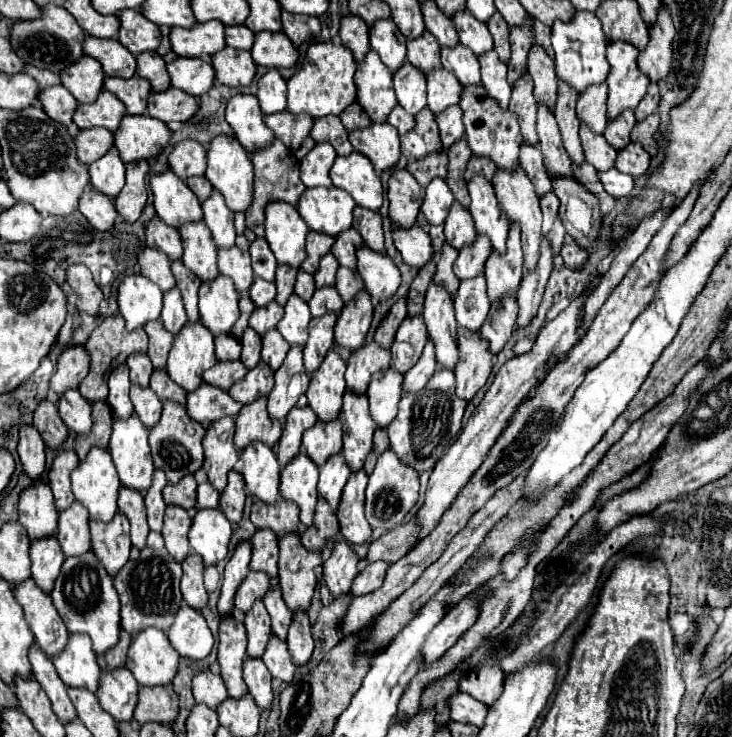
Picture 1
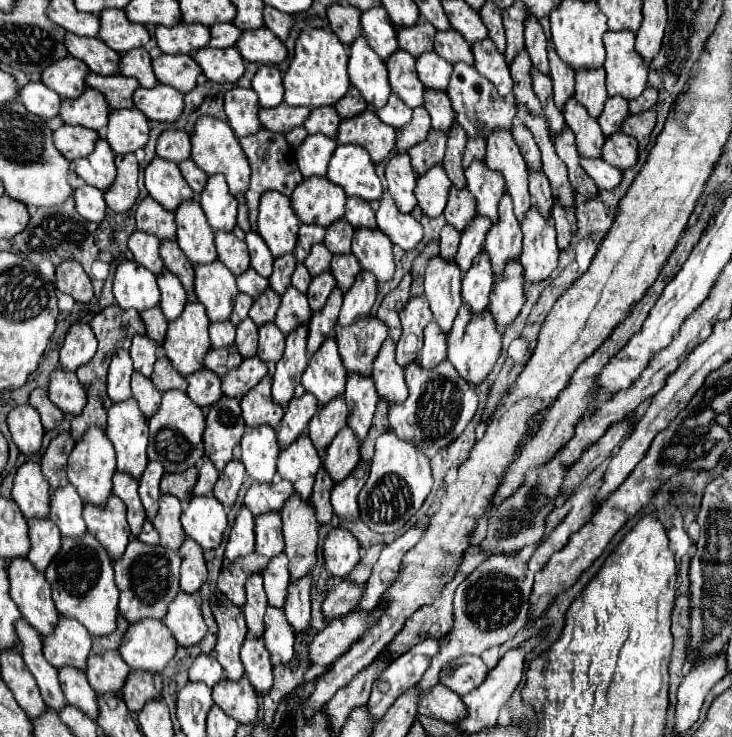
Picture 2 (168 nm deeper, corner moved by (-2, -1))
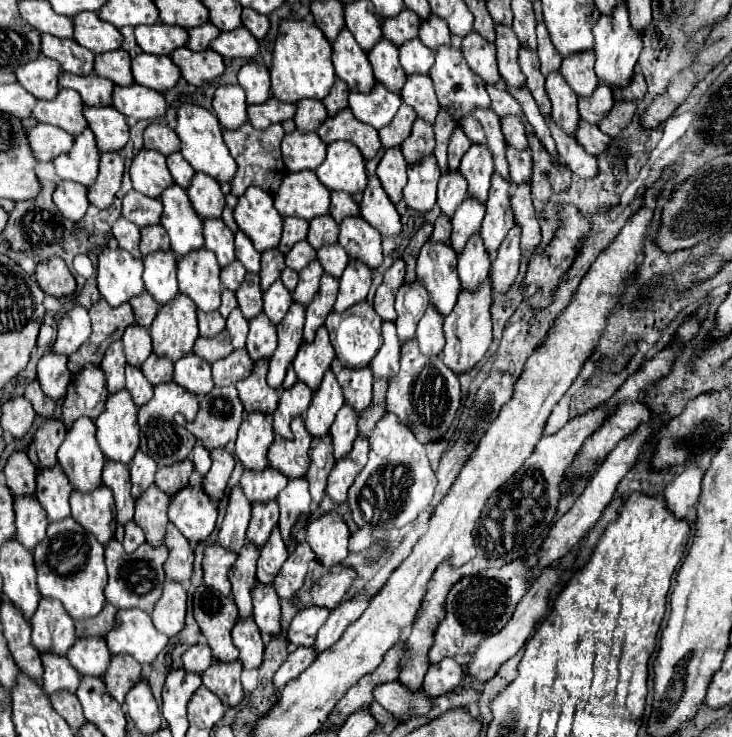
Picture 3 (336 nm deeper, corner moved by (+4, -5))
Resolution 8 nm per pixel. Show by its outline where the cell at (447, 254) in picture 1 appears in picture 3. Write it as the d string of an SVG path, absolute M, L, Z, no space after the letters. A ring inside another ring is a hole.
M440 214L434 222L434 232L430 236L430 242L448 242L450 240L450 218Z

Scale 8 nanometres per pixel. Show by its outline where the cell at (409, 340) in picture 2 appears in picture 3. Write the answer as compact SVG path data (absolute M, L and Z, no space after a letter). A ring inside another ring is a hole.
M420 282L400 286L396 294L396 312L398 312L396 328L398 328L400 344L414 338L416 324L424 316L428 304L430 304L430 296Z

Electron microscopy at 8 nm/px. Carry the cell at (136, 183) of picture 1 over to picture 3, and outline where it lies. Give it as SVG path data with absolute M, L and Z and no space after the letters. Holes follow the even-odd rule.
M104 152L100 158L100 174L96 182L88 188L88 200L98 210L106 210L112 206L116 192L122 186L124 160L118 152Z

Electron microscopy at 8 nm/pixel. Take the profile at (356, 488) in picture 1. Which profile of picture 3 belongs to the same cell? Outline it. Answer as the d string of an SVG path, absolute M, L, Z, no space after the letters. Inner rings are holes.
M358 436L352 452L346 458L336 460L336 464L328 476L326 496L330 496L332 502L336 502L336 504L346 502L348 488L350 488L350 484L354 484L358 472L362 472L362 468L366 466L366 460L368 460L368 440L364 436Z

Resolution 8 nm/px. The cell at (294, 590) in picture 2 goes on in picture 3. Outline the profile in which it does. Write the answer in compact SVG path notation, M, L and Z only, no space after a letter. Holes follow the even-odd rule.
M300 542L298 548L290 552L288 560L284 562L282 570L274 580L274 590L280 596L280 600L286 600L286 602L296 600L296 594L304 584L310 560L314 560L314 552L306 542Z

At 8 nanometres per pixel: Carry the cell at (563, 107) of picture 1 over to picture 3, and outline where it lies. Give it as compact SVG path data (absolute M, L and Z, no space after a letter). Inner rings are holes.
M538 22L536 34L538 34L538 56L540 56L540 70L542 70L542 74L548 76L552 72L558 72L560 66L562 66L562 56L554 50L544 22Z

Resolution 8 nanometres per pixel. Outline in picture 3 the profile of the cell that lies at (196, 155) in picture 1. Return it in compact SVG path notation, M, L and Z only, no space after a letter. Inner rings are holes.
M154 122L144 130L144 148L158 150L164 156L170 156L180 150L180 140L172 128L168 128L166 124Z

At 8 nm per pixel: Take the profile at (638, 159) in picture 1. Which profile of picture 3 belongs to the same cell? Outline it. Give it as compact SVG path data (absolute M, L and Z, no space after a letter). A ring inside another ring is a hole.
M584 120L580 122L580 128L576 132L576 140L582 144L582 148L592 154L592 156L600 156L602 152L608 150L610 146L610 136L602 134L598 126L592 126L592 124L586 124Z

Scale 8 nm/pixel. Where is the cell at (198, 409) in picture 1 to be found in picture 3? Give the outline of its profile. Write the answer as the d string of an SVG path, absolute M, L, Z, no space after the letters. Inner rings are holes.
M188 354L174 364L174 382L194 396L206 396L206 392L214 388L210 366L194 354Z

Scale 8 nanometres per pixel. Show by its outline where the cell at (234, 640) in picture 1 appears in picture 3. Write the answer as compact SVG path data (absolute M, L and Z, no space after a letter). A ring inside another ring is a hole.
M202 584L194 592L194 618L200 624L216 662L238 660L238 648L232 644L230 636L238 618L238 608L232 598Z

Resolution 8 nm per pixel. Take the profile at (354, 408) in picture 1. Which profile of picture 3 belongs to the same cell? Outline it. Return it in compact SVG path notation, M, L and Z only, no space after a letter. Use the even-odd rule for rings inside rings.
M342 368L342 372L336 376L342 390L344 390L344 402L354 408L354 412L360 416L372 402L372 370L370 368Z

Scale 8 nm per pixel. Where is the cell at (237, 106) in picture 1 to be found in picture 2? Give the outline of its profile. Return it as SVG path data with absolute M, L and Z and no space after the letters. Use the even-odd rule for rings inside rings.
M230 88L224 94L224 112L228 116L228 124L232 126L234 134L250 136L252 132L260 130L258 120L258 96L252 88Z

